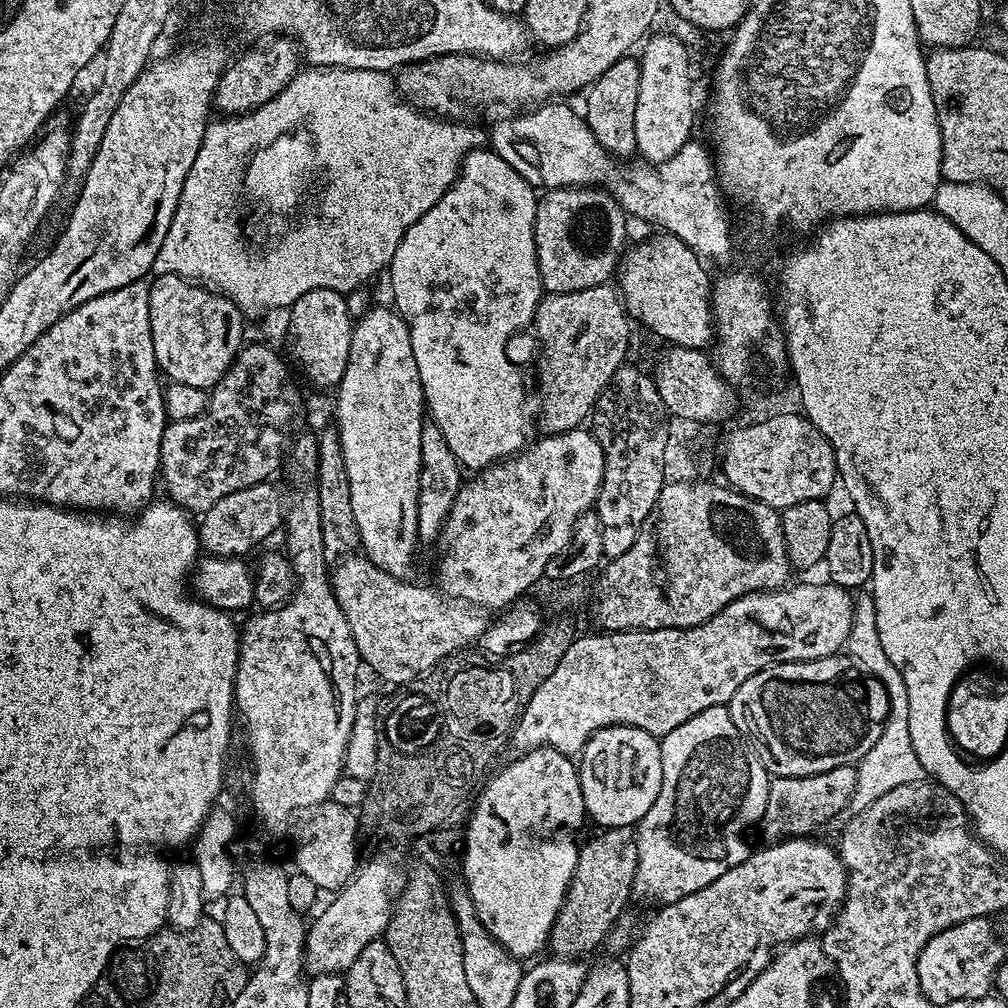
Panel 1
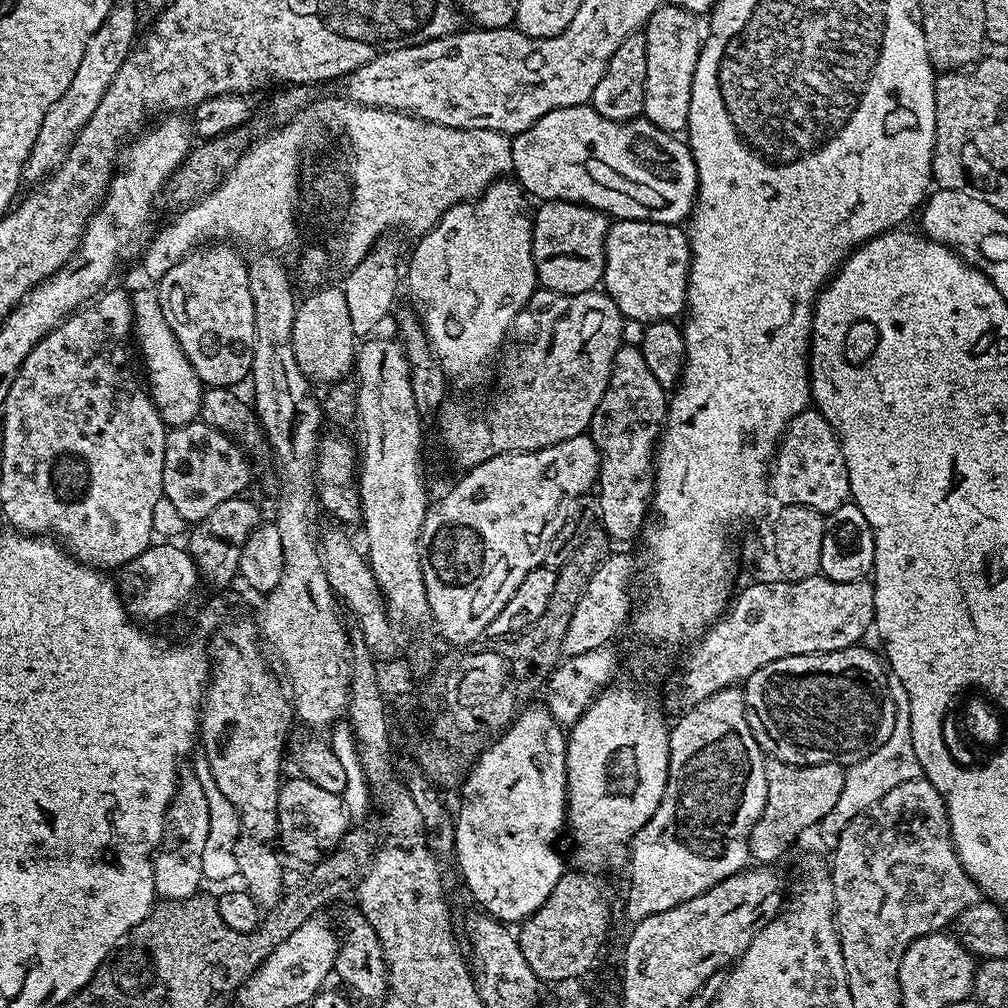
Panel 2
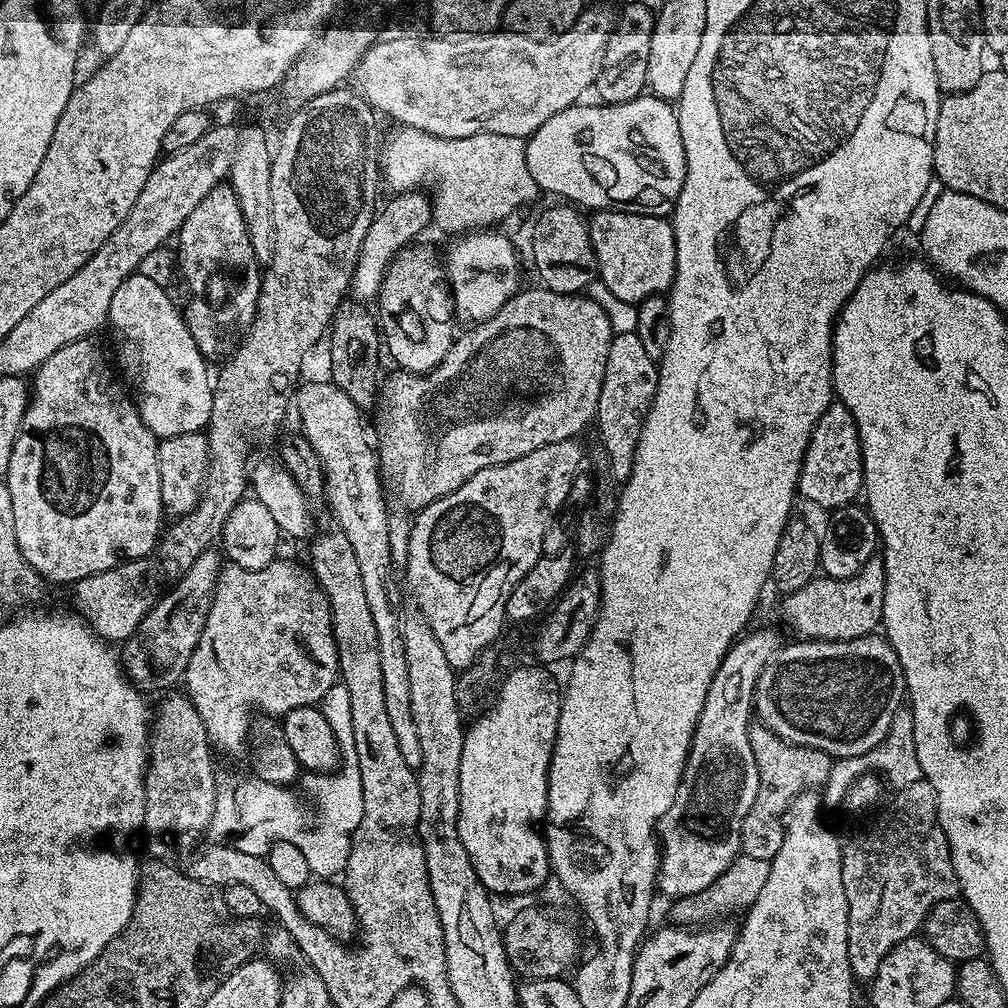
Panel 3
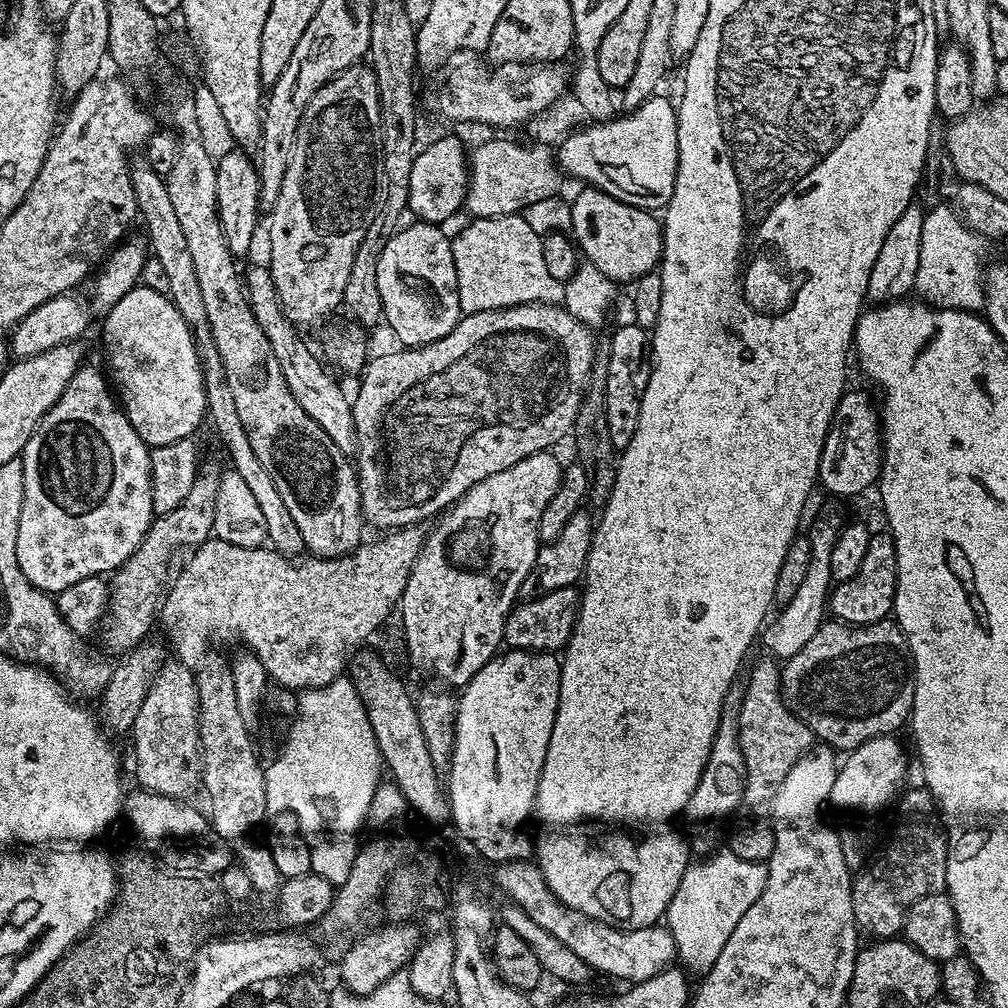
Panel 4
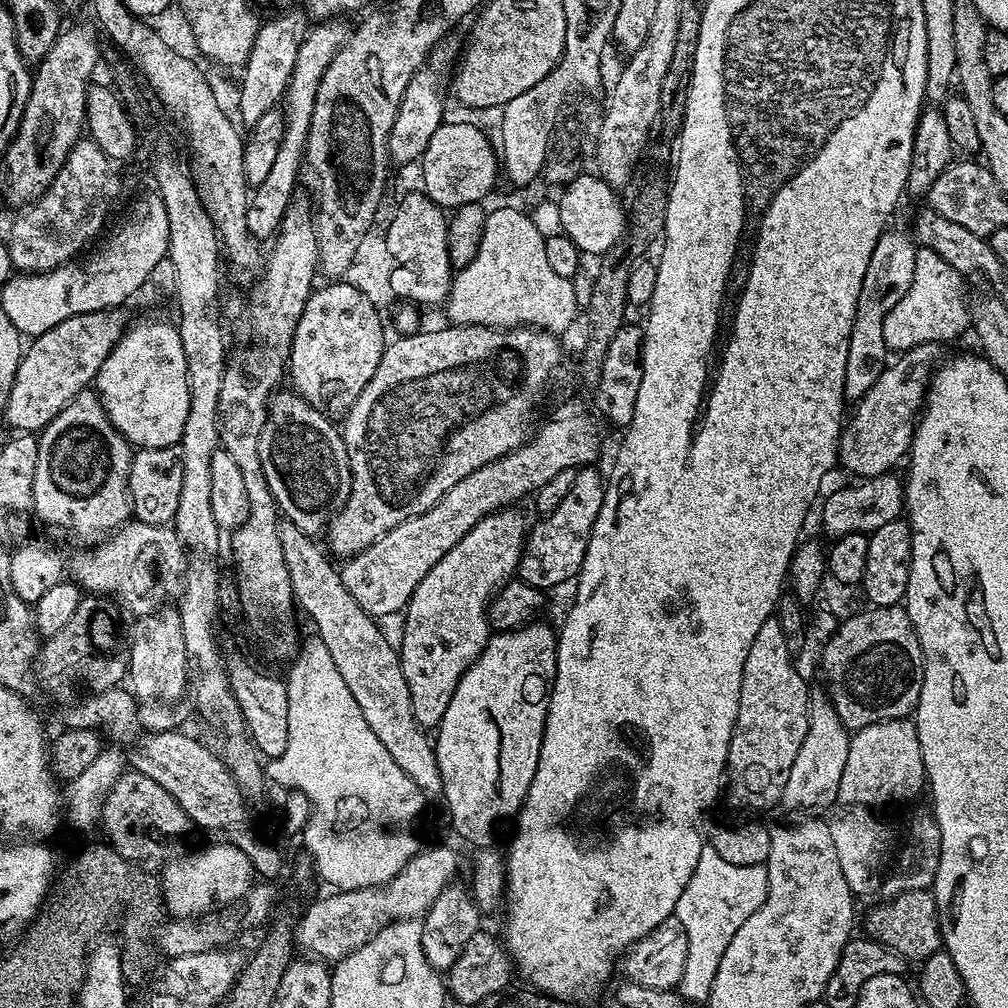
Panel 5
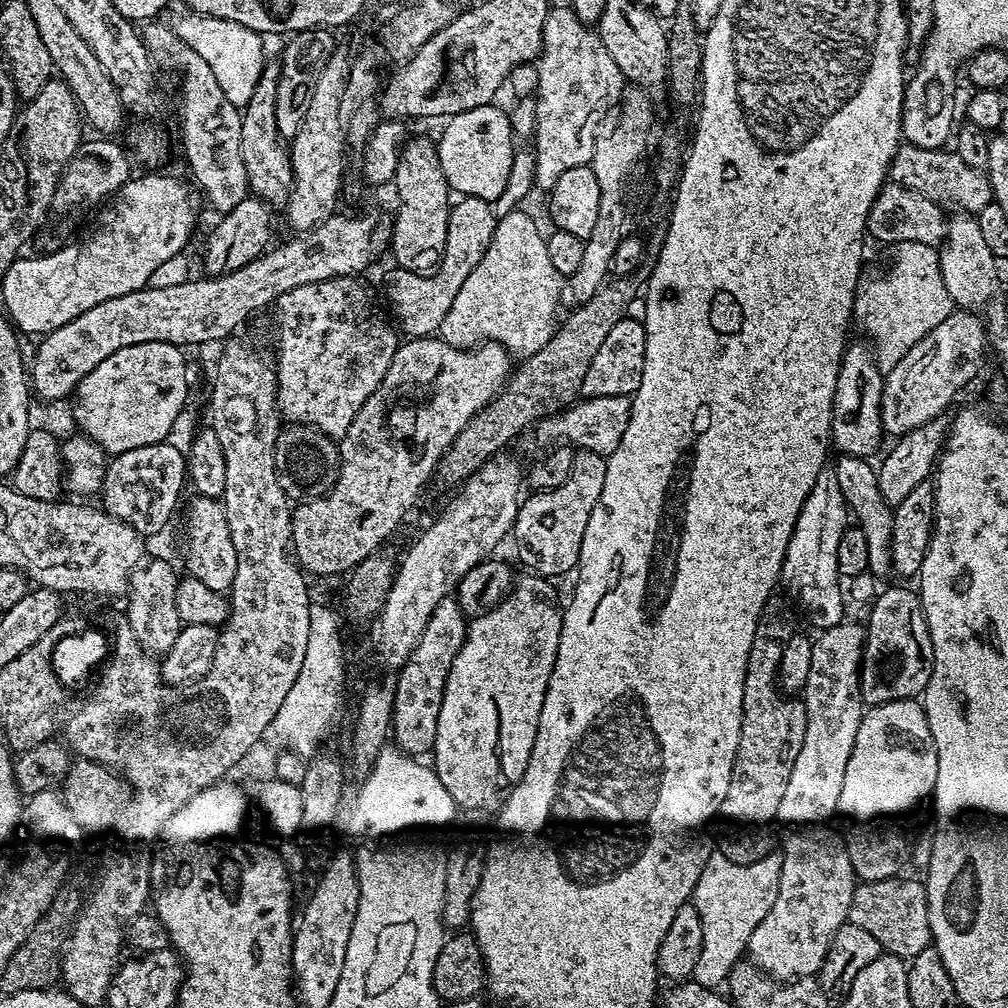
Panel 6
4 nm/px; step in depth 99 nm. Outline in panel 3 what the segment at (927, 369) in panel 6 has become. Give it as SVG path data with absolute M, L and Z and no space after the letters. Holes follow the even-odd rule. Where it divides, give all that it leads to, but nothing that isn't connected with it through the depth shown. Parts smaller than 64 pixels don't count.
M833 402L822 414L822 418L818 418L818 422L814 426L814 430L810 434L810 442L808 449L804 455L804 465L800 471L800 487L799 495L804 496L812 504L817 504L820 508L828 508L827 510L835 510L853 503L852 500L861 495L864 487L864 459L862 458L862 450L860 449L860 431L856 428L856 419L850 414L850 410L846 410L846 406L839 402Z

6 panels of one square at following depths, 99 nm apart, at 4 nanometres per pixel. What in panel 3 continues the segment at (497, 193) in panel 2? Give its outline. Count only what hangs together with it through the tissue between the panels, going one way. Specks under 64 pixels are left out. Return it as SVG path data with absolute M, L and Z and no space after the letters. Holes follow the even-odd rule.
M473 230L467 234L461 235L460 240L448 252L446 256L446 275L452 290L452 303L457 317L468 322L479 322L489 320L511 296L516 295L520 284L520 264L516 261L516 248L500 233L500 230Z

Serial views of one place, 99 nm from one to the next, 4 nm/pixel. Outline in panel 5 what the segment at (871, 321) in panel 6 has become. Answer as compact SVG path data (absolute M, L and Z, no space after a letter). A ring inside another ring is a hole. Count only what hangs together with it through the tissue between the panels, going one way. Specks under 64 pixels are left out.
M920 248L909 292L885 318L885 346L893 353L903 354L920 344L952 340L959 332L969 331L970 304L964 301L964 284L960 272L934 250Z

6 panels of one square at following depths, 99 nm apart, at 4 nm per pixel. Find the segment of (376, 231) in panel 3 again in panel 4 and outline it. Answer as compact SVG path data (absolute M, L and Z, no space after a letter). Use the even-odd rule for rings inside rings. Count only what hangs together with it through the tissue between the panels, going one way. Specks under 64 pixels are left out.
M448 134L430 143L415 155L410 172L409 213L429 224L444 224L459 209L463 209L468 195L468 152L465 143L455 134Z

